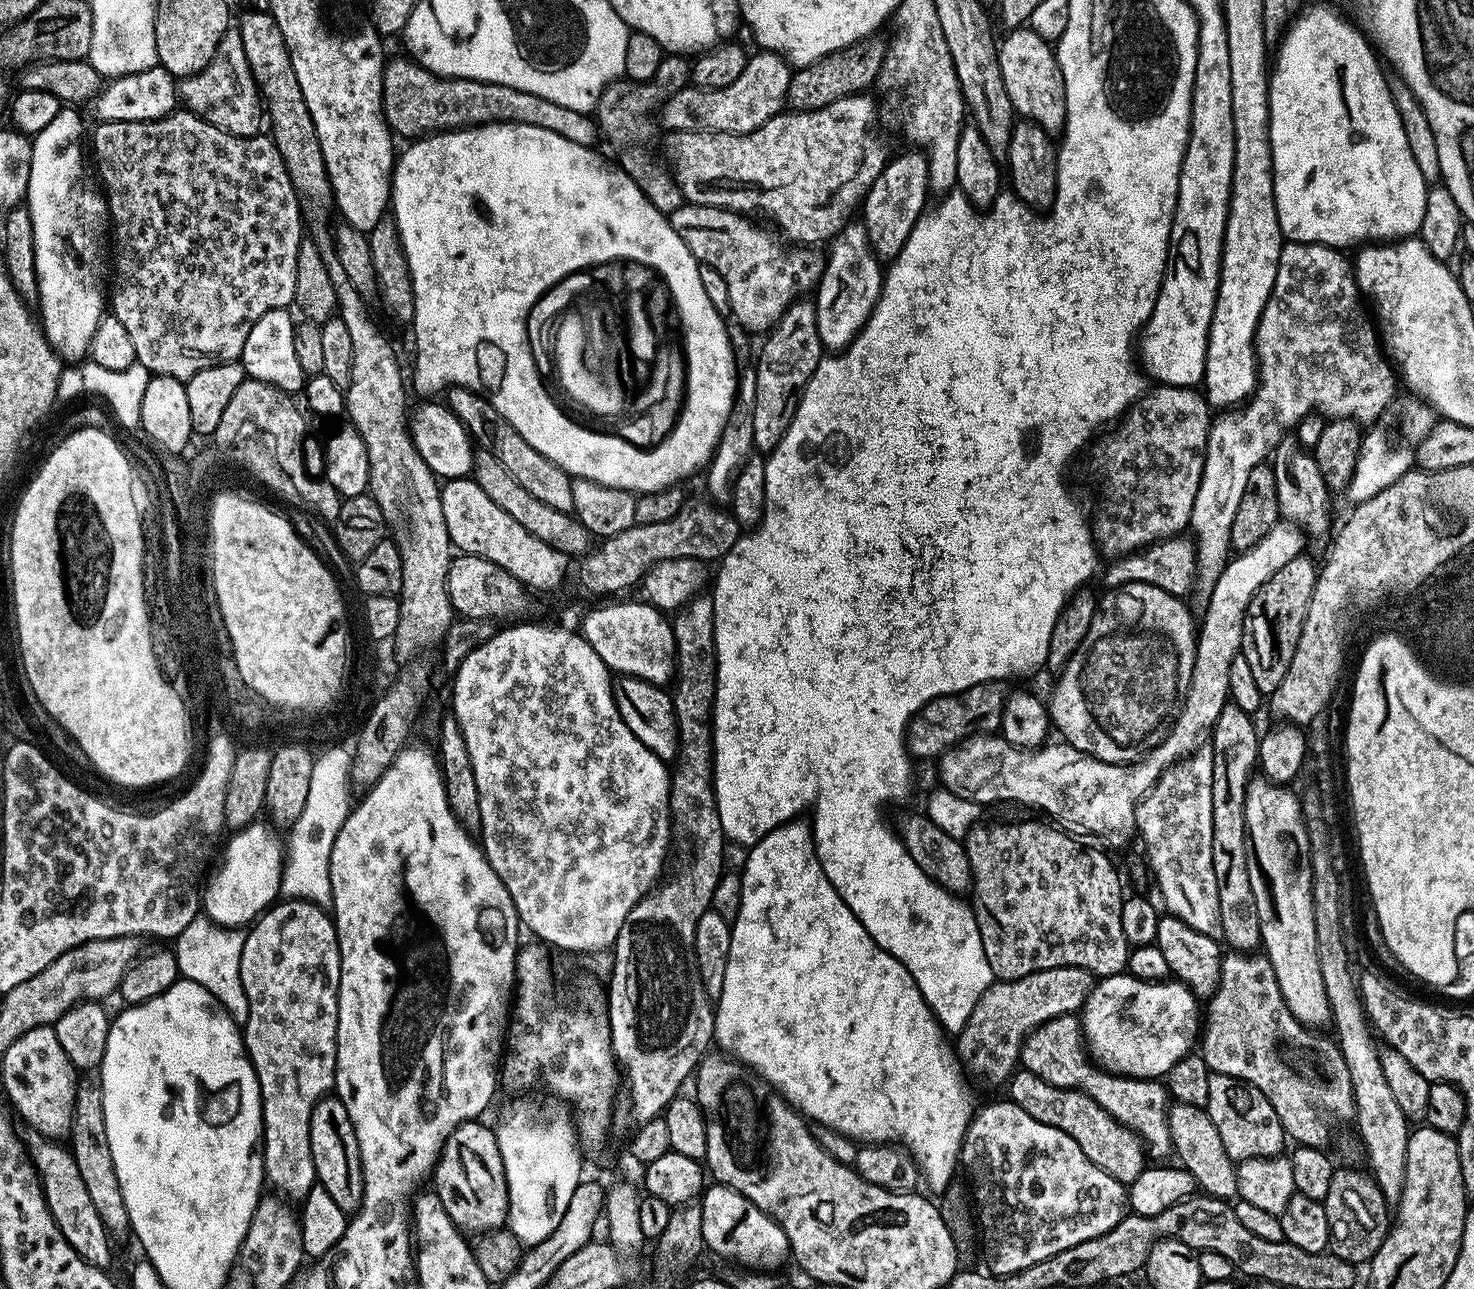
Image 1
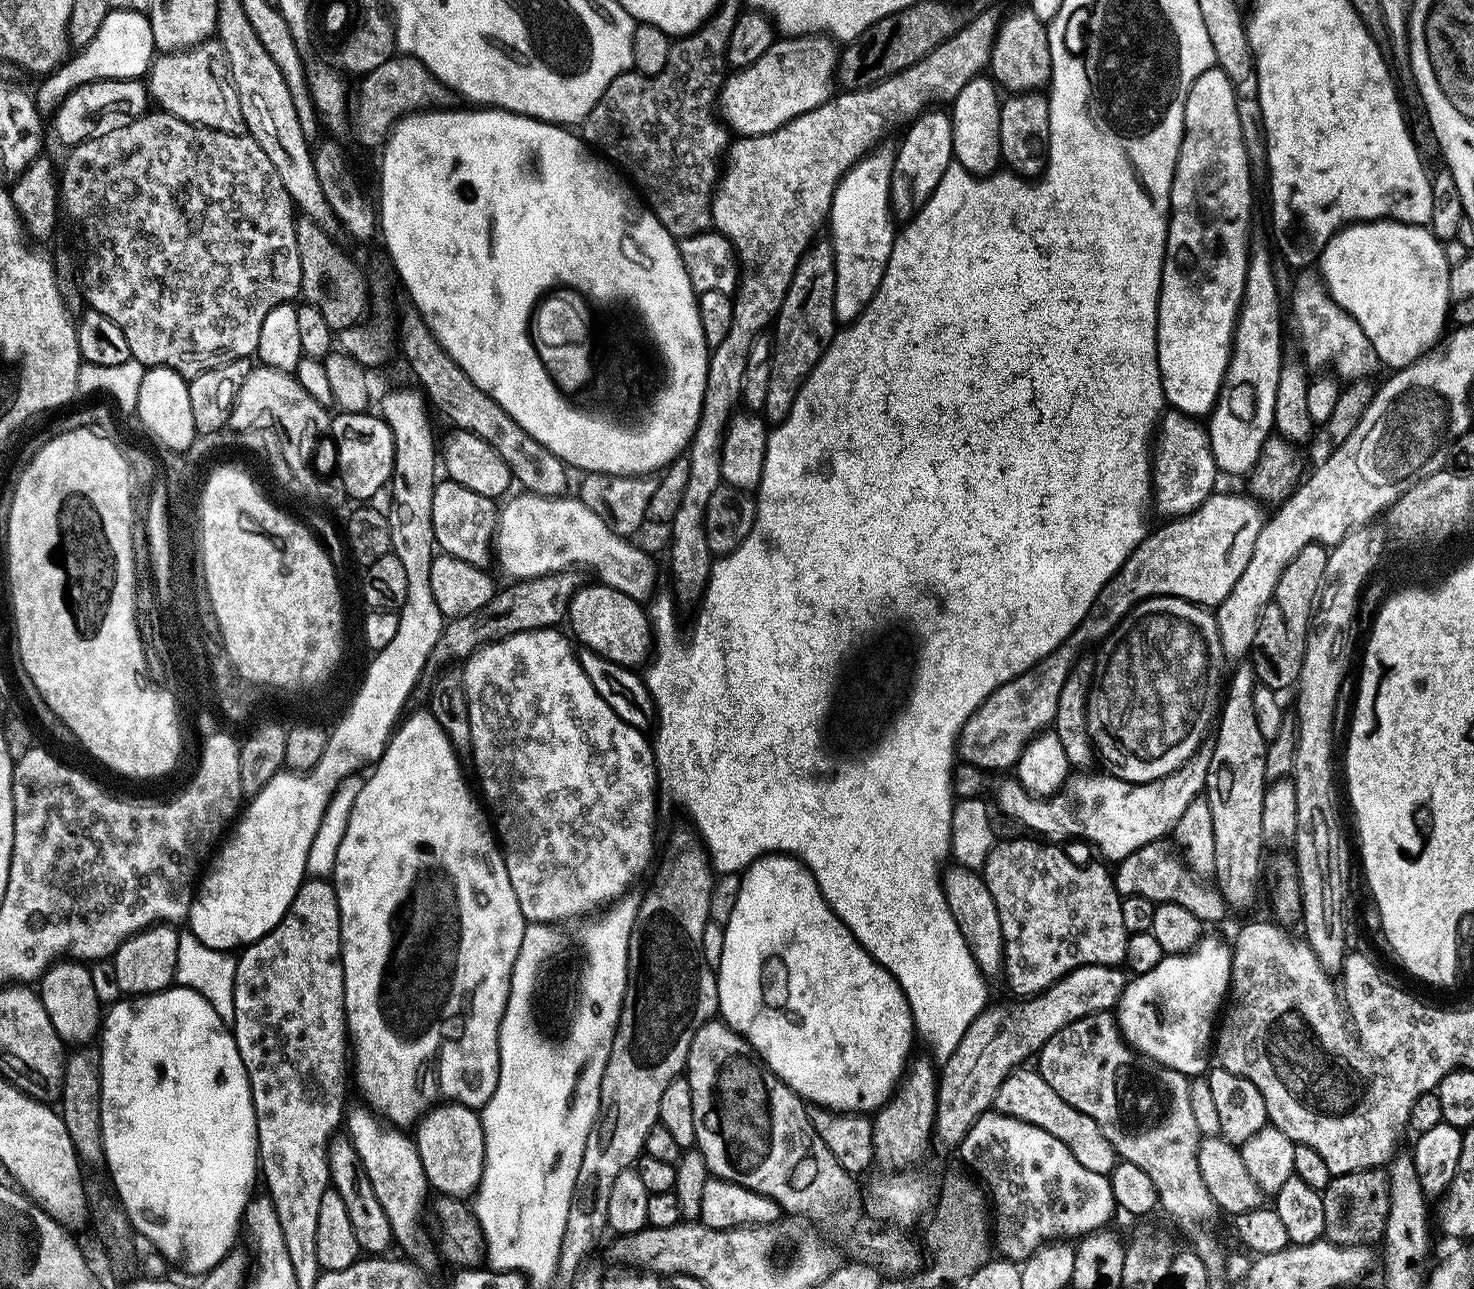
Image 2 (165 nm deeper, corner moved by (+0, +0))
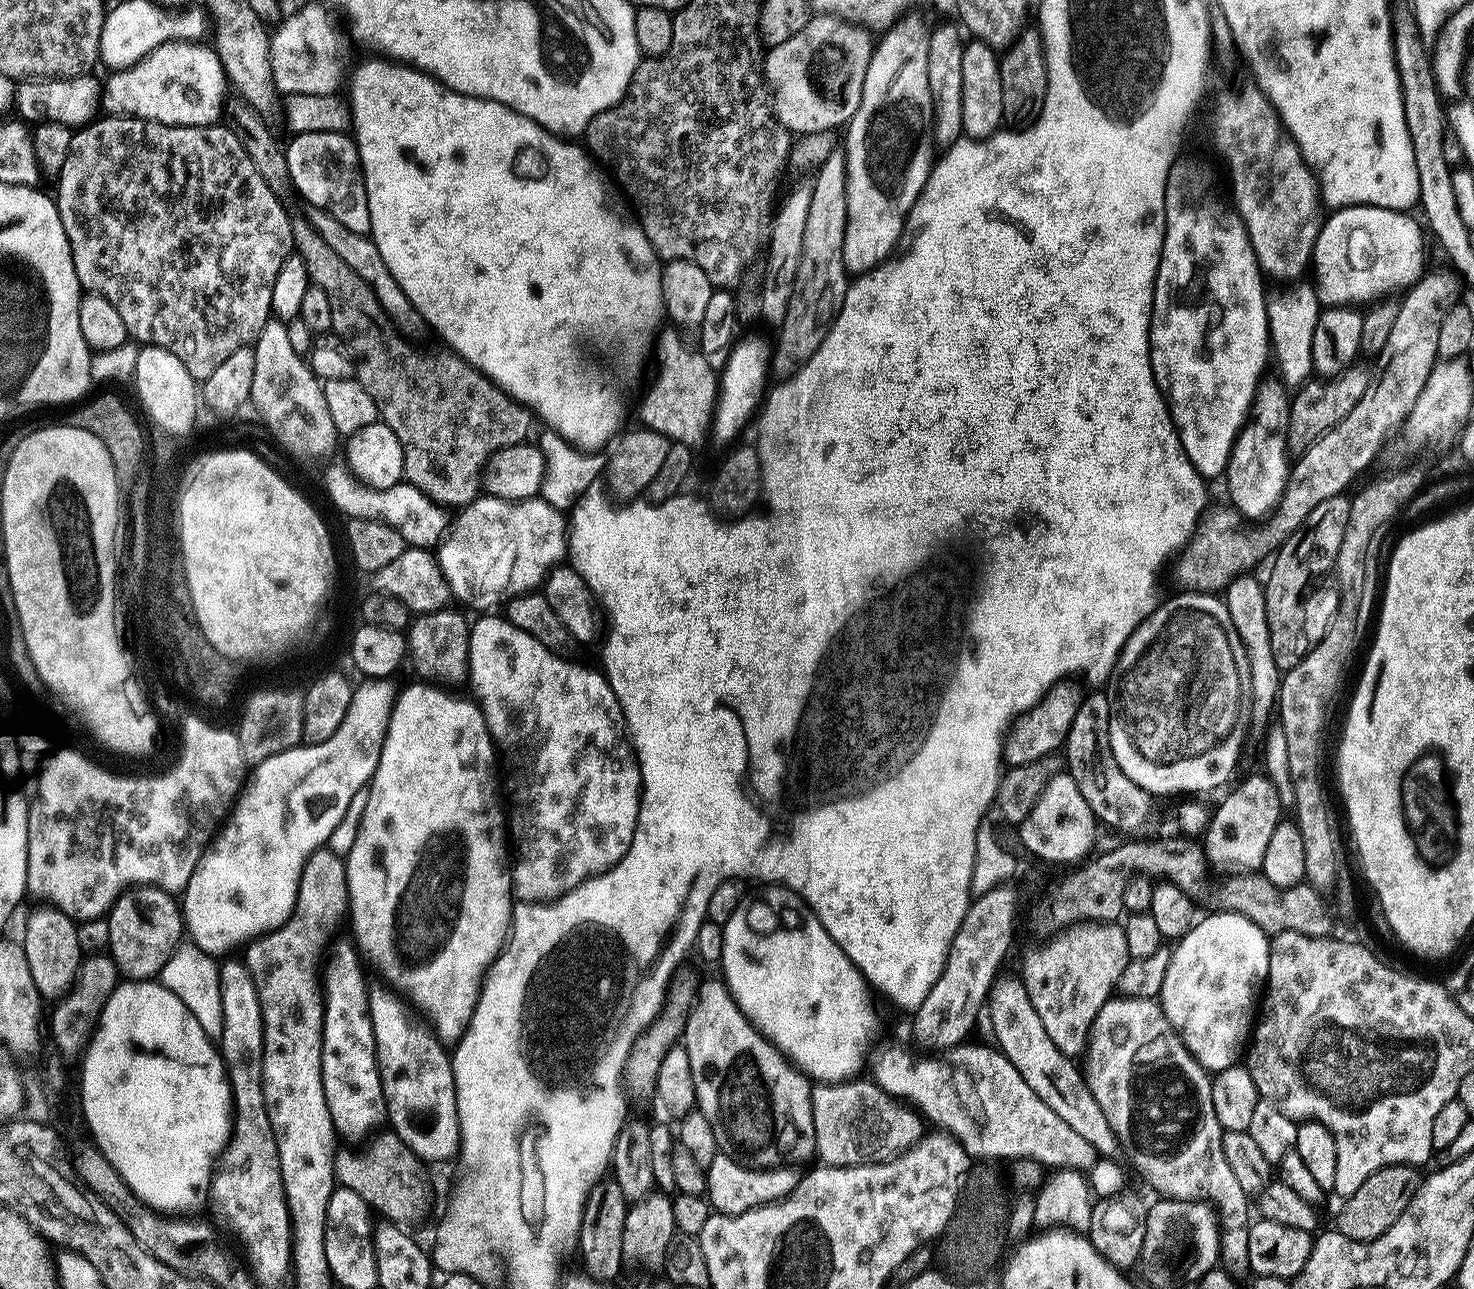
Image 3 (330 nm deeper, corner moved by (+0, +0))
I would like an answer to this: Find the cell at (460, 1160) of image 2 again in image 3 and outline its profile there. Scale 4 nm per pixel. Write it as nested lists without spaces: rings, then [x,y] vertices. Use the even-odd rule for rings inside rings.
[[[369,991],[368,1015],[372,1017],[372,1033],[376,1039],[387,1123],[400,1141],[429,1165],[444,1164],[455,1156],[457,1159],[462,1143],[456,1079],[449,1053],[444,1053],[445,1045],[427,1027],[412,1026],[404,1014],[405,1005],[399,999],[394,1000],[391,991],[383,991]]]

